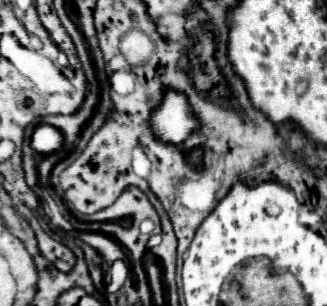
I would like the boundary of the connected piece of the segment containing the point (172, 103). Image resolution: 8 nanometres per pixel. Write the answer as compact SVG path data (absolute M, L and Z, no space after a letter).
M166 87L162 101L158 107L154 107L148 123L152 135L160 143L174 147L182 147L186 139L202 127L200 117L194 113L188 101L188 95L170 87Z

